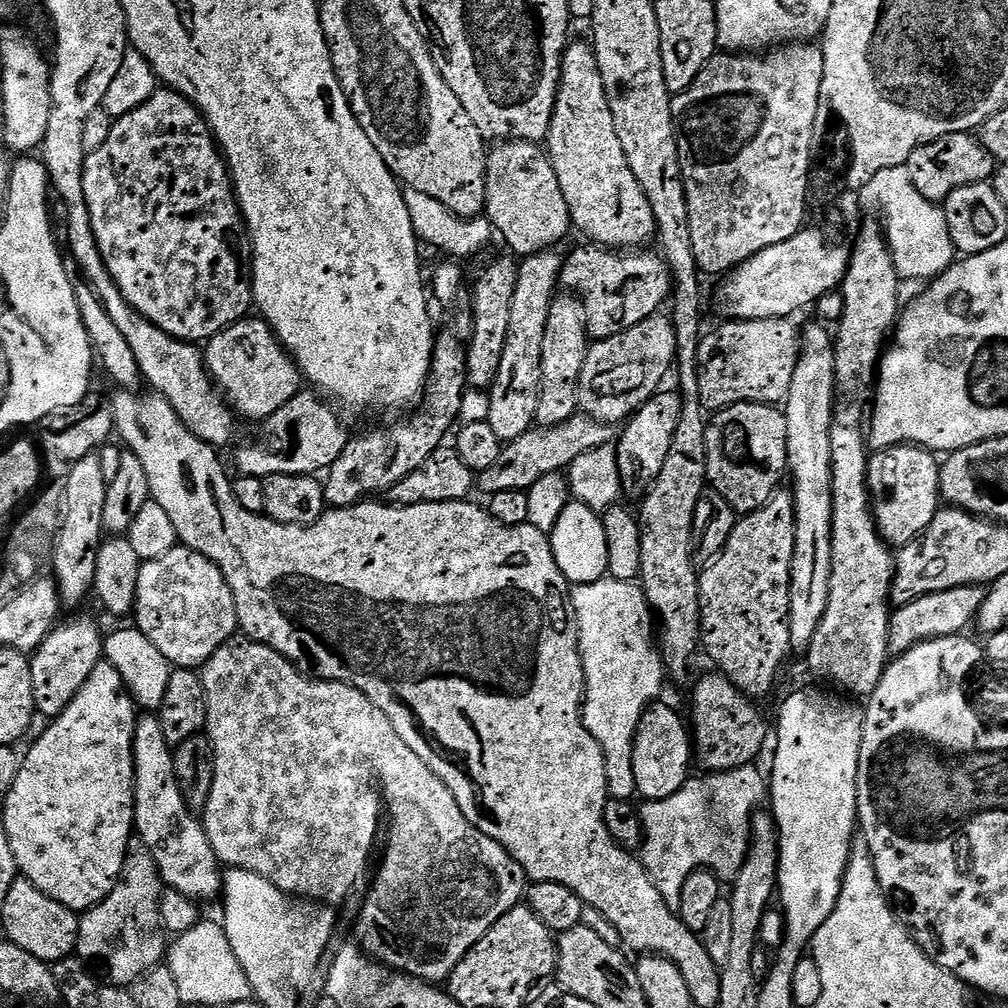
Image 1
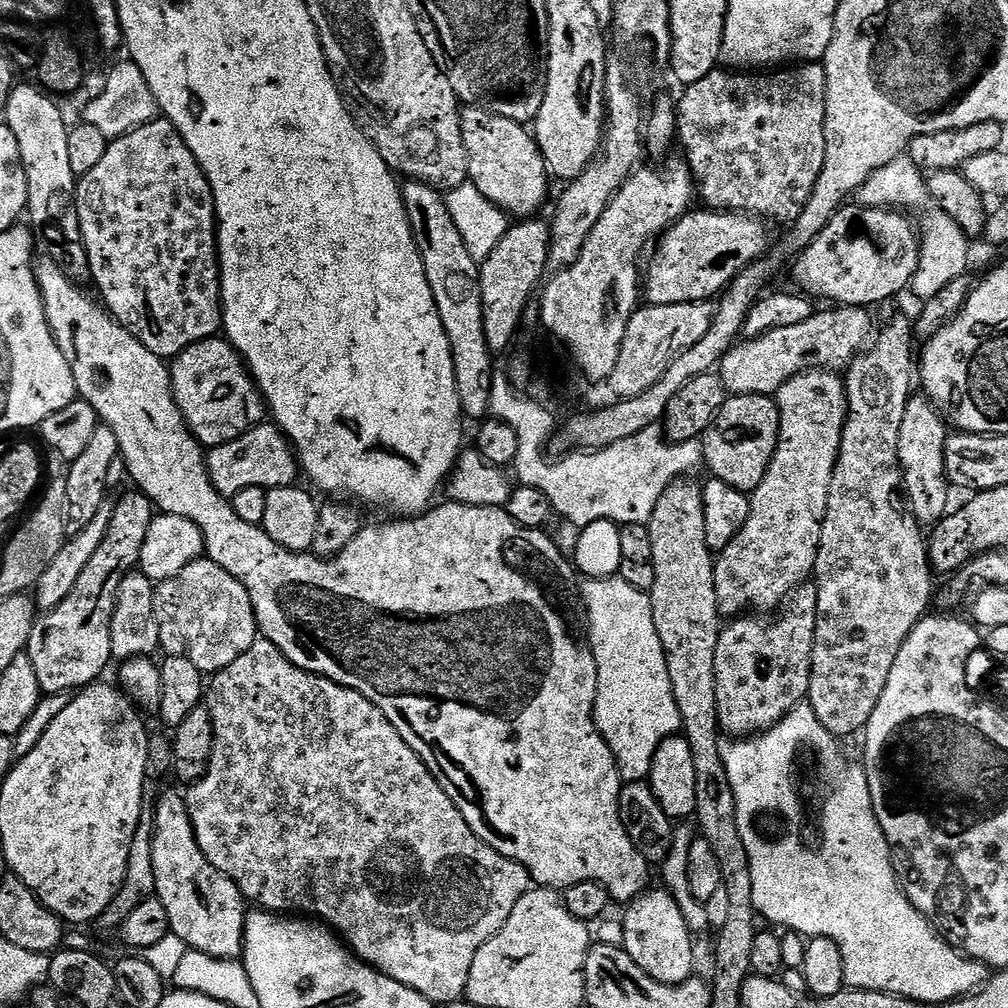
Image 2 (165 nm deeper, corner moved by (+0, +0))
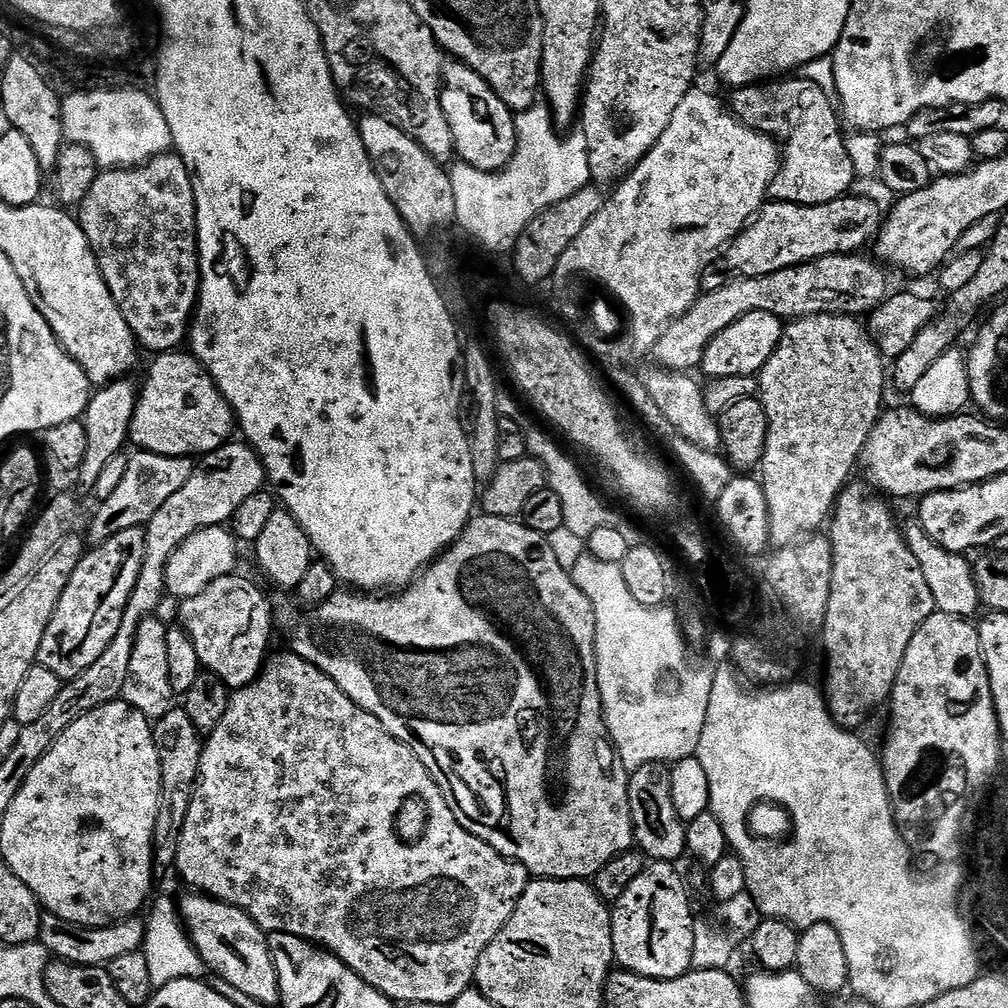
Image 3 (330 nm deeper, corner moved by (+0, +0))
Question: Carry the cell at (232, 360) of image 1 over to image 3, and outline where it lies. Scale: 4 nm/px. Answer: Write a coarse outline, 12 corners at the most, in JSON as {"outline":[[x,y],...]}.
{"outline":[[188,350],[161,352],[139,389],[131,443],[208,456],[236,416]]}

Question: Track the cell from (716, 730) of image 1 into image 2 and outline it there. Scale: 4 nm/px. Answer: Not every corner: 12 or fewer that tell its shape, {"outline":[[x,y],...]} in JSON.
{"outline":[[818,590],[744,614],[714,646],[725,737],[805,703]]}

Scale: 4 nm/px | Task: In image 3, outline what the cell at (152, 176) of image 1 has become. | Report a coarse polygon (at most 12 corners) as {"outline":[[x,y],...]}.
{"outline":[[169,150],[101,171],[78,219],[152,354],[200,296],[196,199]]}

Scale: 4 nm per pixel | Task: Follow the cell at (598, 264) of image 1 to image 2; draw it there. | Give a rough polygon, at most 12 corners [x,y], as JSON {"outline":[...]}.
{"outline":[[689,211],[659,237],[648,304],[712,300],[768,255],[761,217]]}

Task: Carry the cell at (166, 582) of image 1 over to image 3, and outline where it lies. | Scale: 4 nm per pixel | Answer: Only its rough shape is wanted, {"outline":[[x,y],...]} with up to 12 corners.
{"outline":[[240,575],[178,604],[201,669],[232,690],[259,676],[272,608]]}

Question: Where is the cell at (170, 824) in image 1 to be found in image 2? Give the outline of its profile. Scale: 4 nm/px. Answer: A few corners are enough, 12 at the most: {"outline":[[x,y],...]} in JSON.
{"outline":[[161,791],[154,895],[185,949],[244,955],[246,901]]}

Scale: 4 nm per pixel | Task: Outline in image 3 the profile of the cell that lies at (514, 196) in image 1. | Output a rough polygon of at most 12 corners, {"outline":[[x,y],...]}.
{"outline":[[470,66],[442,68],[455,155],[498,172],[516,153],[516,116]]}

